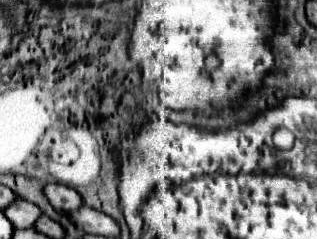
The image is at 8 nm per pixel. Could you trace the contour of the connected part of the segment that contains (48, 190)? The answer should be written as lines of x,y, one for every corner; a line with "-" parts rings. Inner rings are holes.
48,184
44,188
44,194
48,196
50,204
62,212
72,212
72,210
80,208
80,204
84,204
82,196
74,188
64,186
64,184

